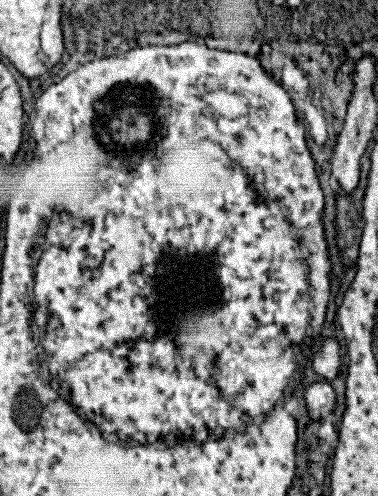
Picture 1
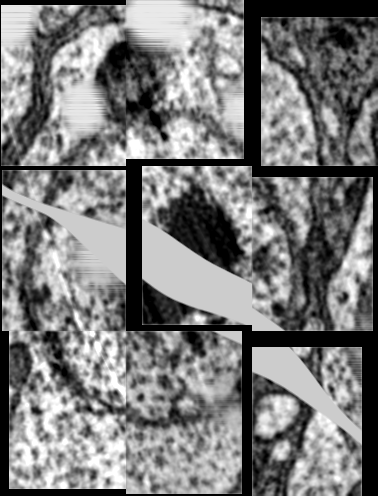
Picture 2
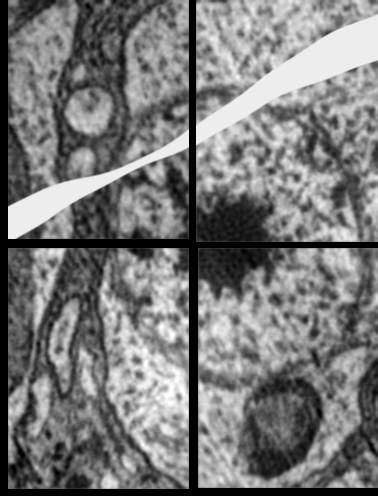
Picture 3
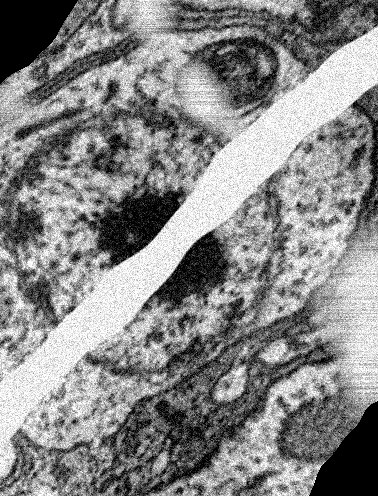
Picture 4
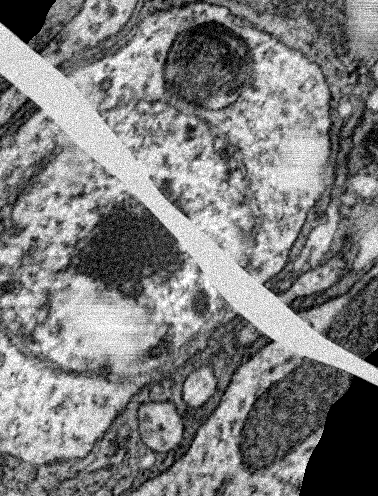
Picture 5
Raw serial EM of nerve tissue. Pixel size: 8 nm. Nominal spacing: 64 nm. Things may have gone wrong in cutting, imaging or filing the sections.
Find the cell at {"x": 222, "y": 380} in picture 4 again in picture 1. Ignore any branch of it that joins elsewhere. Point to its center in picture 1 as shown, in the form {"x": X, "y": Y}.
{"x": 327, "y": 362}

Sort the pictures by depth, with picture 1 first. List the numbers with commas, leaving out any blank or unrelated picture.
1, 2, 3, 5, 4

